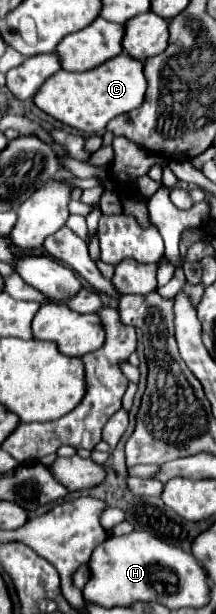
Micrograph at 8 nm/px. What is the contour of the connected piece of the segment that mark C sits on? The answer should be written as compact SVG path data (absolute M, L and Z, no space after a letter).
M118 54L88 72L58 70L44 82L44 86L32 96L32 100L42 112L60 120L62 124L72 126L80 132L96 134L102 132L106 124L118 114L138 108L142 104L144 92L146 78L142 72L142 62L128 54Z

